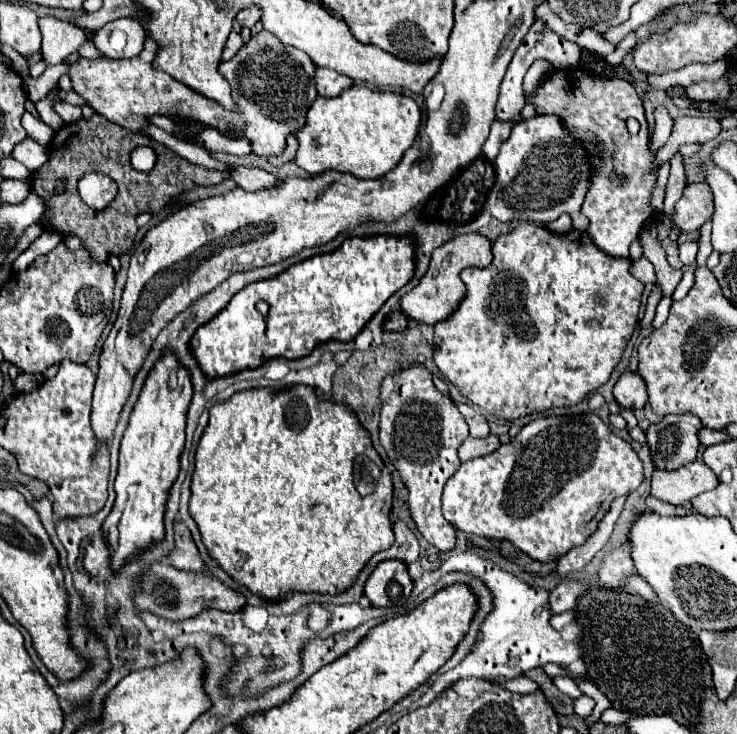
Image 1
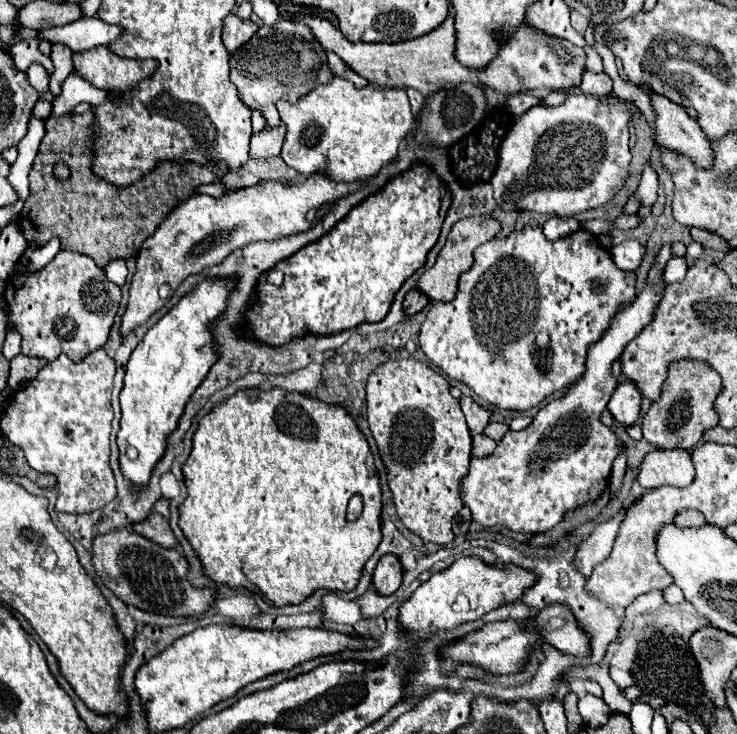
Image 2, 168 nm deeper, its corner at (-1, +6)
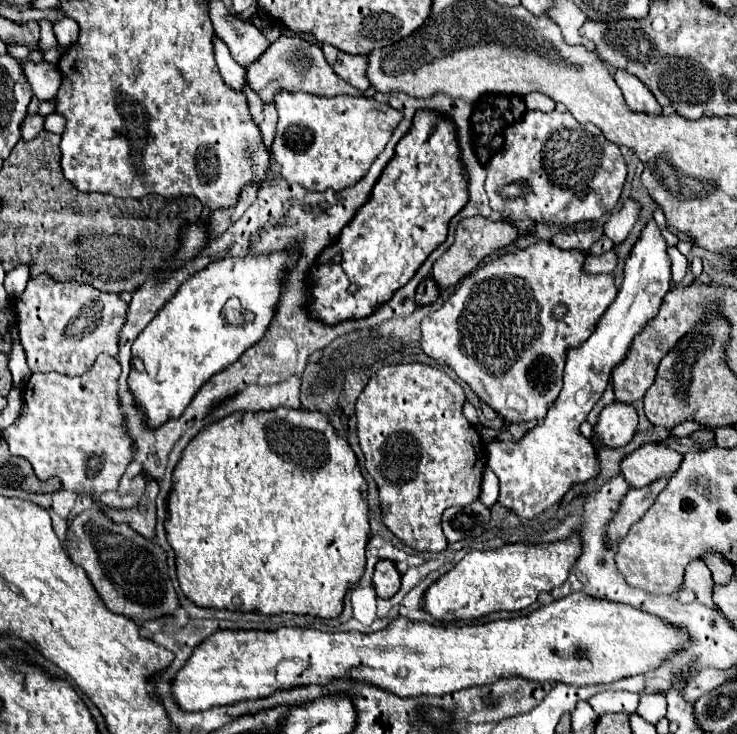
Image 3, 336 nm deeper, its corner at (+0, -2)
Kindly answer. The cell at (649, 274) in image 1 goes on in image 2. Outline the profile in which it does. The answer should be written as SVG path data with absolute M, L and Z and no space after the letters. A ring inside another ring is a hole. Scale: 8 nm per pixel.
M625 240L611 248L611 258L621 270L635 270L641 264L645 248L637 240Z

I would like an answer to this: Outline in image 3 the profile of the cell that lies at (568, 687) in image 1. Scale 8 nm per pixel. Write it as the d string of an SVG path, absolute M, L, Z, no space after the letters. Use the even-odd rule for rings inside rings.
M598 692L592 698L588 698L590 706L596 708L598 716L610 714L610 712L634 712L640 704L640 694L630 692Z

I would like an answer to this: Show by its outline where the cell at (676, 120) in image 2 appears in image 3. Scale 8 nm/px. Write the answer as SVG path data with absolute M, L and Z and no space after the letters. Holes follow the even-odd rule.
M618 70L614 78L632 112L644 112L648 116L662 116L662 106L654 100L652 92L636 76Z

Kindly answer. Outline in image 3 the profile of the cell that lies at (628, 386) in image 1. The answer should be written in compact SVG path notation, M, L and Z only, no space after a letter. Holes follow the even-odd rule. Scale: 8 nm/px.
M614 400L600 412L600 420L596 426L596 434L604 440L606 446L618 448L626 446L638 426L638 414L632 404L624 404Z

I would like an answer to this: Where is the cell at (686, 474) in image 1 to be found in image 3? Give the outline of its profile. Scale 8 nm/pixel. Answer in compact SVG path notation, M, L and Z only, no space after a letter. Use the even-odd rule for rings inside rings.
M646 444L620 462L620 472L634 488L644 488L656 480L672 476L680 468L682 456L662 444Z

